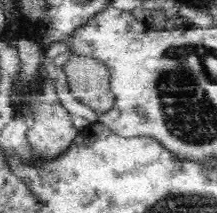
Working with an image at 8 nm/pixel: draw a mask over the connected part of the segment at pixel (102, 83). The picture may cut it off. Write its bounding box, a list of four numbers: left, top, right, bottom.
[62,54,117,113]

